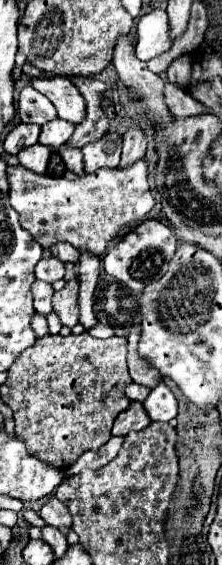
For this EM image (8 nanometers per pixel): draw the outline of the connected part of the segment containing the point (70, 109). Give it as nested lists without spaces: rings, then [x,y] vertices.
[[[61,75],[31,79],[31,85],[43,93],[57,109],[57,115],[73,125],[85,119],[85,99],[79,93],[77,85]]]

